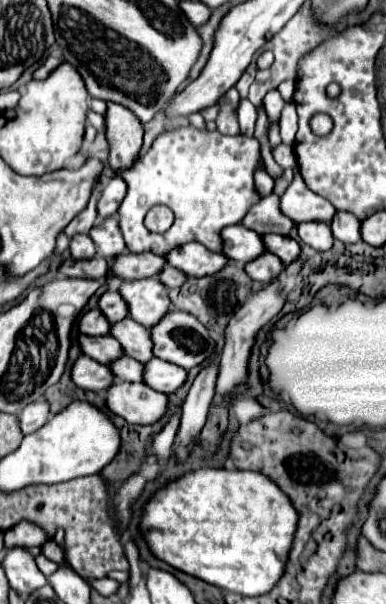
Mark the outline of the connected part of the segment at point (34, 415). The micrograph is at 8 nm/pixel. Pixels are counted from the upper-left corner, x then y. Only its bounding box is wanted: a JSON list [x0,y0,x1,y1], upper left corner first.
[19,400,51,436]

